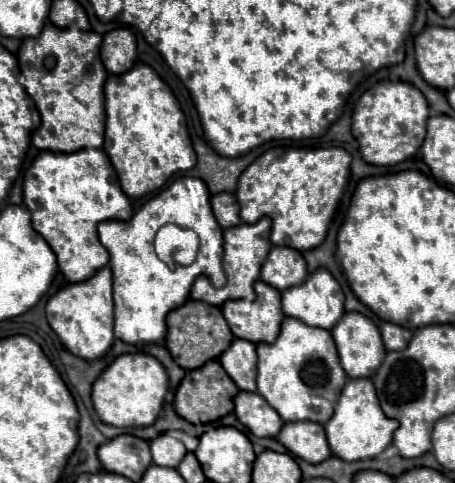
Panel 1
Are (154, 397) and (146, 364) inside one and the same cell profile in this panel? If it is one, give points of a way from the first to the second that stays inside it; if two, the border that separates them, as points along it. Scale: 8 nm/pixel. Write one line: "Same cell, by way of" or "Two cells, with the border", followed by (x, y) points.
Same cell, by way of (147, 381)

